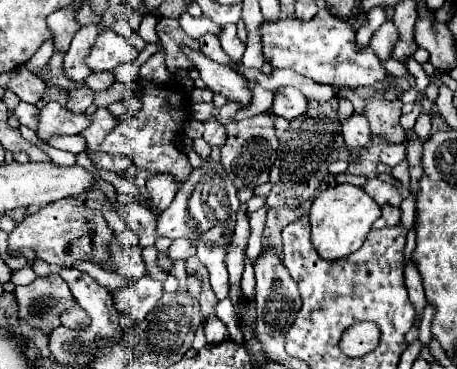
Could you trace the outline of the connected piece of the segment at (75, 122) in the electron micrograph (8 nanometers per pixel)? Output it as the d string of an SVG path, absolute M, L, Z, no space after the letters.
M49 102L41 110L41 120L37 128L39 140L47 140L51 134L79 134L91 124L91 116L69 112L57 102Z

